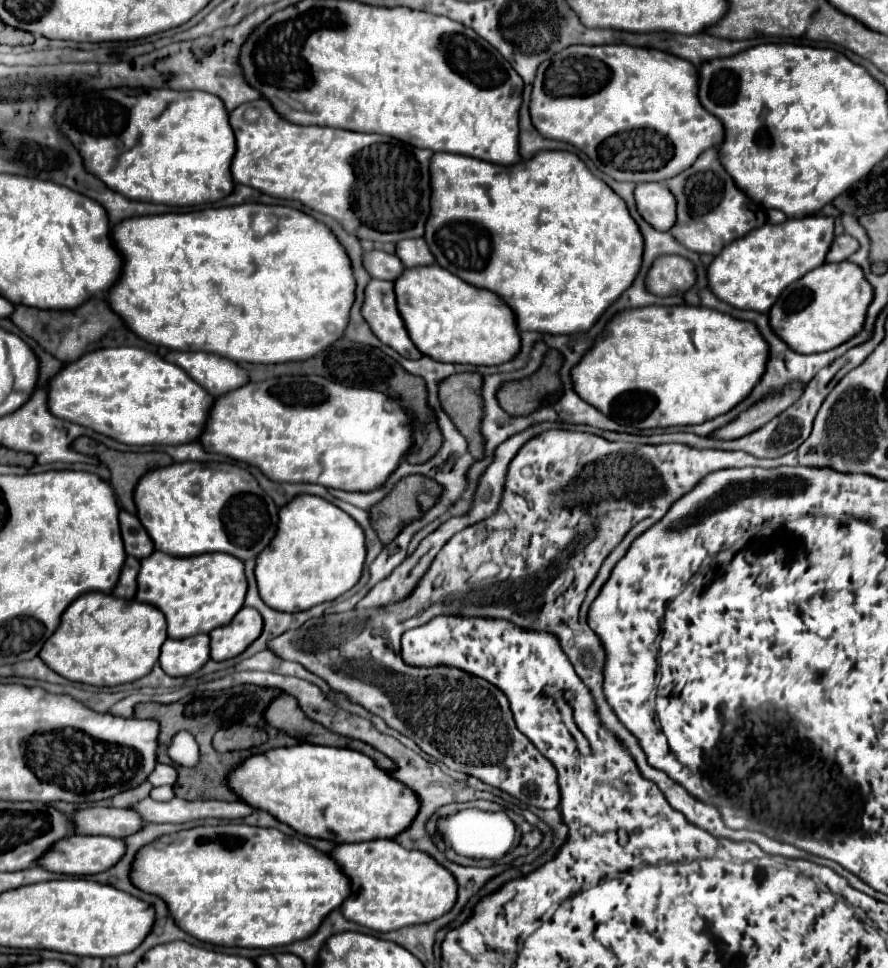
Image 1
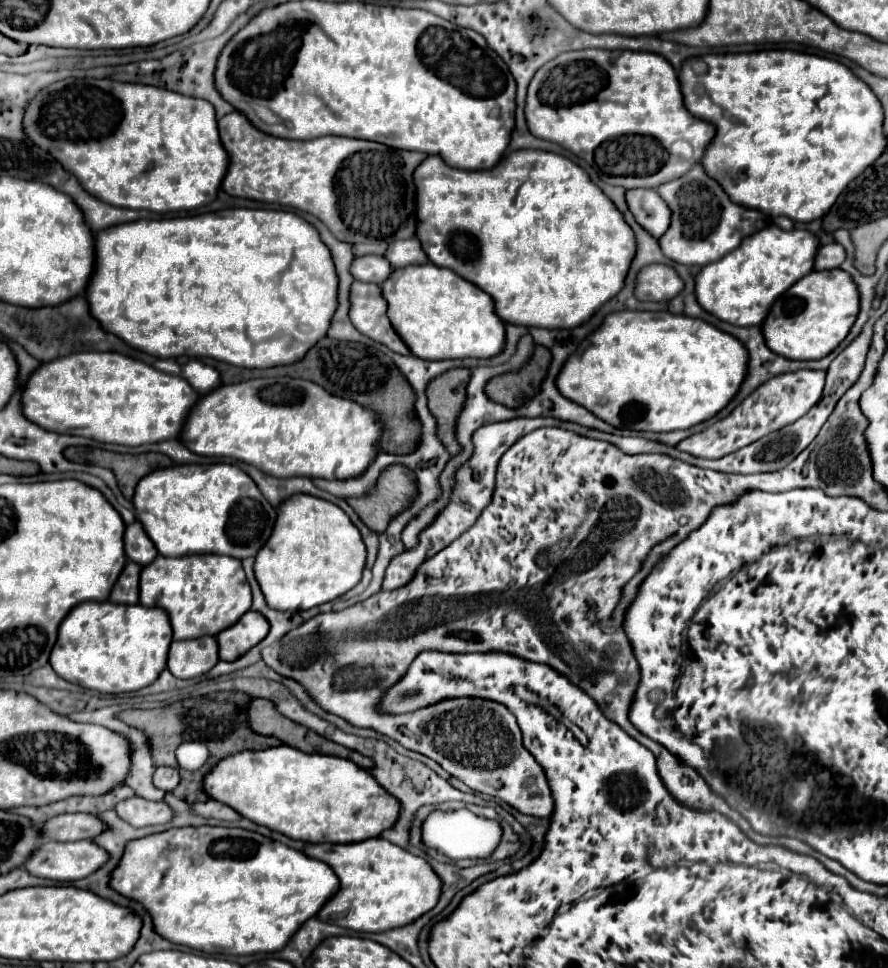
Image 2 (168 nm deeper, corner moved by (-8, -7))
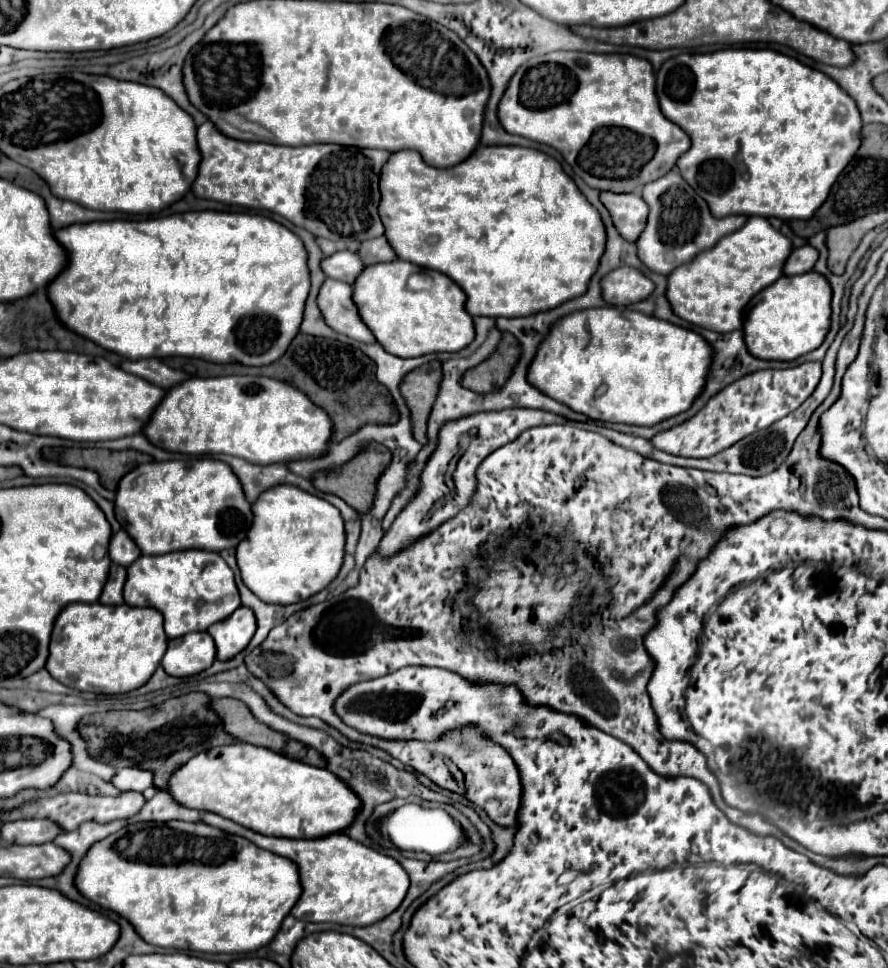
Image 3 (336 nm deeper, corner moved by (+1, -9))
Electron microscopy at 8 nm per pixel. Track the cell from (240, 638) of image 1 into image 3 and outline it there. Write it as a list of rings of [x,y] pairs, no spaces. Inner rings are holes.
[[[243,605],[237,607],[237,611],[229,615],[229,619],[223,619],[221,623],[209,627],[209,635],[215,639],[217,645],[217,659],[225,661],[243,651],[249,645],[255,629],[257,629],[255,615],[249,607]]]

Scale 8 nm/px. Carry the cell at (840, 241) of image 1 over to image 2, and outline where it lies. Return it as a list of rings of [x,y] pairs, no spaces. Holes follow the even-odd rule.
[[[838,243],[822,245],[820,251],[818,251],[818,255],[816,255],[814,269],[816,269],[816,271],[836,269],[836,267],[842,265],[842,259],[846,259],[846,251],[842,249],[842,245],[838,245]]]

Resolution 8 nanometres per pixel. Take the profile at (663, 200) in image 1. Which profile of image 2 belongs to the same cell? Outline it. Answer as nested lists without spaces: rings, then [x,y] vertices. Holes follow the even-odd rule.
[[[632,189],[626,193],[630,211],[636,221],[652,235],[662,237],[670,225],[670,207],[662,201],[658,191],[654,189]]]

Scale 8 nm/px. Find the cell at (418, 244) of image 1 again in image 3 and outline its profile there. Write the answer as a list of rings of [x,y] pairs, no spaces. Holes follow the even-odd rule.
[[[385,237],[367,239],[365,243],[359,245],[357,255],[361,257],[361,261],[363,261],[365,265],[373,265],[373,263],[383,263],[383,261],[393,261],[393,259],[397,259],[395,251],[391,249],[391,245],[387,243]]]

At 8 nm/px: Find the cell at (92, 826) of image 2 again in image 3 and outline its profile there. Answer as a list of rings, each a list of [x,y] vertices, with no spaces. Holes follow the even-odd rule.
[[[21,819],[1,827],[1,839],[15,845],[41,845],[53,841],[61,829],[49,819]]]

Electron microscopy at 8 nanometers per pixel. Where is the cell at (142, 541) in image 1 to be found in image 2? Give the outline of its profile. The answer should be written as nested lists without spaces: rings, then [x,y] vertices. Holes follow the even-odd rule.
[[[134,521],[126,527],[124,551],[126,551],[126,557],[138,565],[148,565],[158,557],[158,551],[154,549],[154,543],[150,541],[150,537],[146,537],[146,531],[142,529],[140,521]]]

